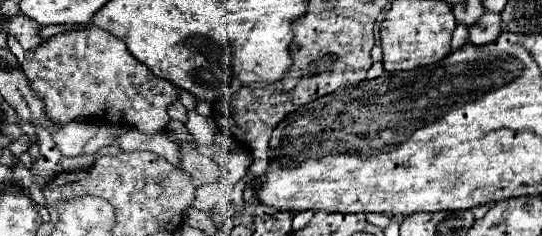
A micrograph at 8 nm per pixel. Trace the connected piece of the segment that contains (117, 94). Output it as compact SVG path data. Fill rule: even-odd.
M95 25L59 33L41 47L25 53L25 75L33 91L45 101L47 117L65 125L75 117L91 117L101 123L127 123L143 133L165 131L171 117L167 109L179 99L173 83L153 75L149 67L137 61L125 43Z

